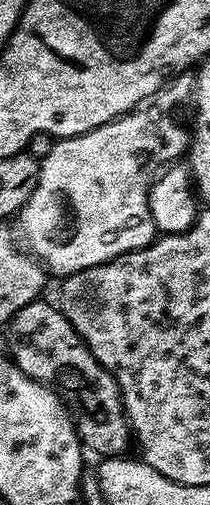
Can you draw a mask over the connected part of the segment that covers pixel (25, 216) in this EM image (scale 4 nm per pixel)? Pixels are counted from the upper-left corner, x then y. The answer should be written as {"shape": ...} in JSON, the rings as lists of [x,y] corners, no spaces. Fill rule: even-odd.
{"shape":[[[181,73],[168,80],[147,101],[120,115],[98,129],[90,129],[69,139],[56,139],[50,153],[40,160],[38,181],[34,193],[18,212],[20,231],[24,234],[27,250],[49,272],[67,277],[82,269],[102,265],[127,251],[137,251],[157,238],[158,232],[150,217],[148,189],[152,186],[159,165],[179,160],[190,146],[190,104],[194,99],[194,79]]]}

